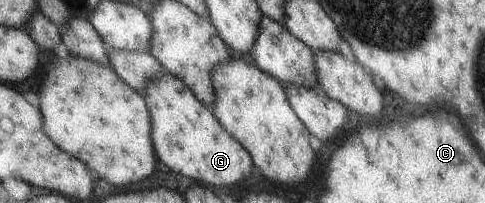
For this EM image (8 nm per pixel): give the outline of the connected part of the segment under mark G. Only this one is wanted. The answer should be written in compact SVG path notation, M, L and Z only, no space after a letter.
M166 73L154 78L142 94L150 111L153 151L170 171L206 187L226 187L250 173L248 153L177 77Z

